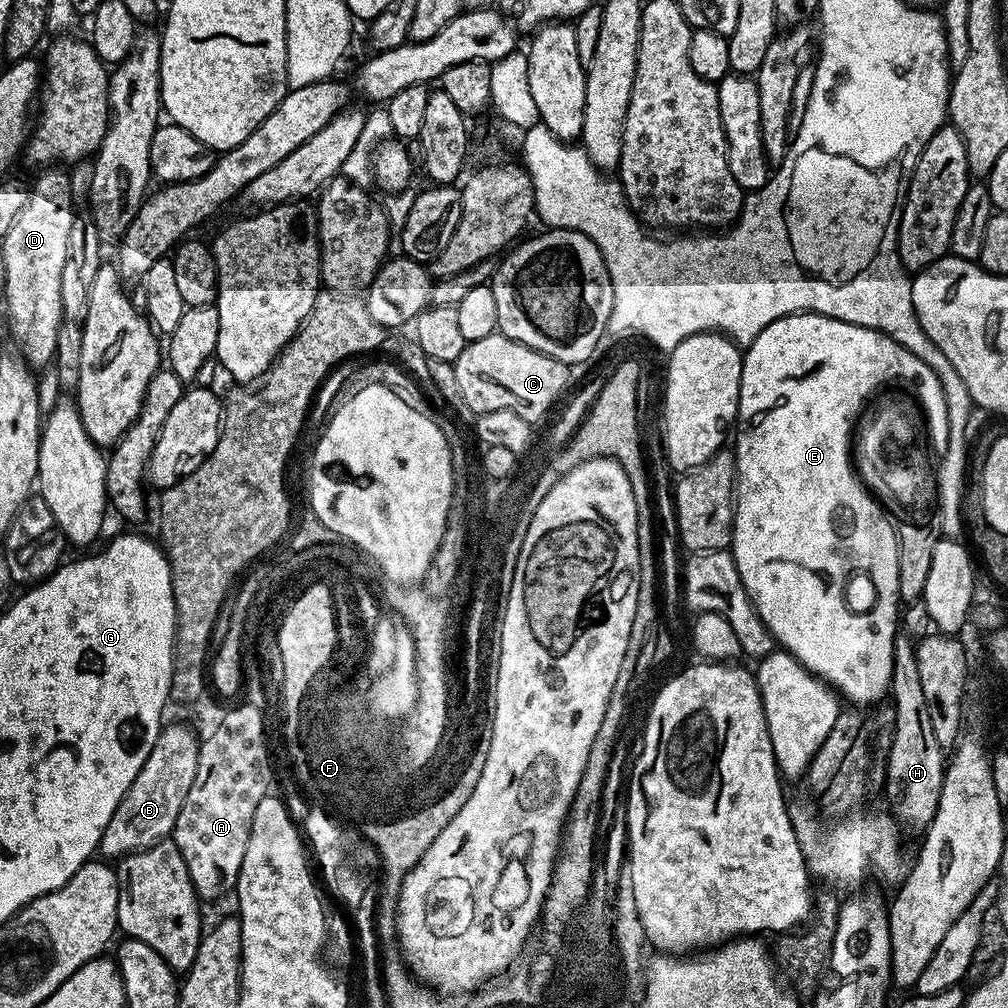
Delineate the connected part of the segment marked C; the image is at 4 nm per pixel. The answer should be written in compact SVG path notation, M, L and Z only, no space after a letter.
M499 334L465 343L454 363L458 390L462 390L462 398L475 414L514 410L530 422L537 422L551 410L552 403L563 394L570 372L569 365L561 360Z

